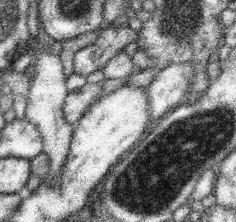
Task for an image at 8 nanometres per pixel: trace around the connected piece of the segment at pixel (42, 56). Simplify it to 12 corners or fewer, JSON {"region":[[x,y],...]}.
{"region":[[30,49],[34,77],[23,119],[42,137],[48,182],[66,162],[74,125],[58,55]]}

